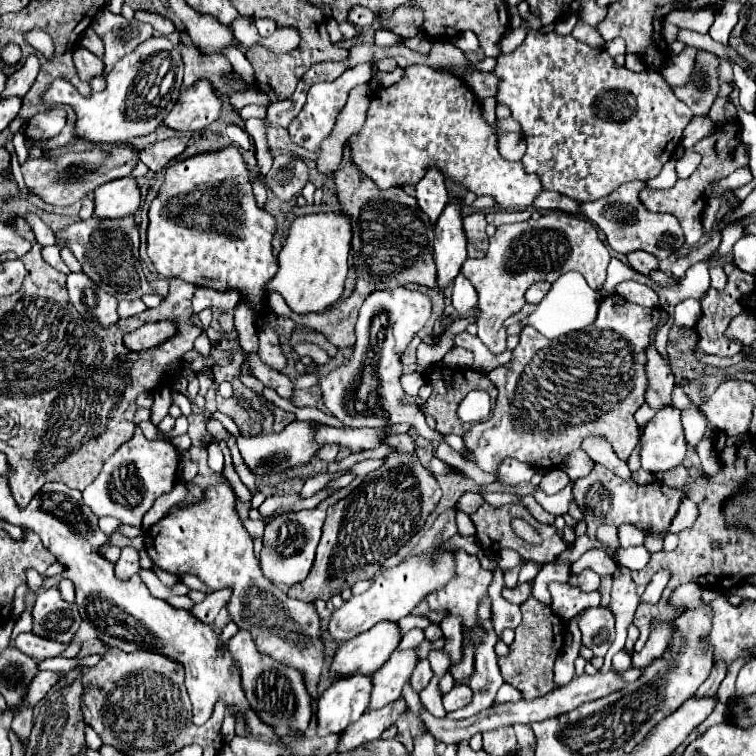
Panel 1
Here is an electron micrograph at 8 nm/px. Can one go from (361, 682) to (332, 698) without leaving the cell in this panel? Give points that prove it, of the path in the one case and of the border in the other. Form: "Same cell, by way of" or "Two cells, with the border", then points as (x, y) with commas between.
Same cell, by way of (345, 689)

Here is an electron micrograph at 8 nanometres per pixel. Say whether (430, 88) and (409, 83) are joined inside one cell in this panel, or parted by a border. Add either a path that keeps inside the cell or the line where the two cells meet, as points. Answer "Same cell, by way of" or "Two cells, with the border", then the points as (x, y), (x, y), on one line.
Same cell, by way of (418, 94)

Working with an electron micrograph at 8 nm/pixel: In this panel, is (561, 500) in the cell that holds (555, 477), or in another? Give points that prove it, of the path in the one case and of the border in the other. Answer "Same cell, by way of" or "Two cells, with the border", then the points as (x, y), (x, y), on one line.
Two cells, with the border (539, 486), (547, 495), (555, 495), (555, 493), (558, 493), (559, 491), (561, 491), (561, 489), (564, 489), (569, 484), (570, 480)

